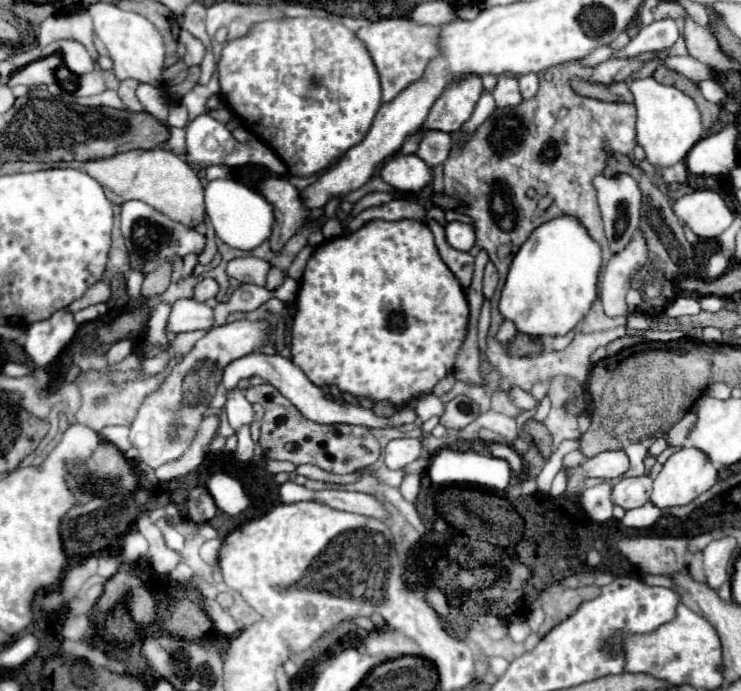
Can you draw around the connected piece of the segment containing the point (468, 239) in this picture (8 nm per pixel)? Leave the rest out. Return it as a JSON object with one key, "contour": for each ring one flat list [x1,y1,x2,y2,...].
{"contour":[[452,221,446,225,446,239,458,251,470,251,472,245,476,243,474,229,466,223,460,223,460,221]]}

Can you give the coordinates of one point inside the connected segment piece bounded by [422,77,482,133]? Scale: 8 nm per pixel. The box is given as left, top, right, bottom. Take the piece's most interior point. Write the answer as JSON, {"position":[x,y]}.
{"position":[453,109]}

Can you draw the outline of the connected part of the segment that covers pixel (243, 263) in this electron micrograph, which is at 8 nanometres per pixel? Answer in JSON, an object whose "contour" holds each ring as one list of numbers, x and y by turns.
{"contour":[[240,257,240,259,232,259,228,263,228,275,242,281,242,283,254,283,264,287,266,283,266,273,270,271,270,263,258,257]]}

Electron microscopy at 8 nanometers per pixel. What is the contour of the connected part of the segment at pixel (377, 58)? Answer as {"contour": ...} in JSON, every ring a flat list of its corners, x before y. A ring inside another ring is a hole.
{"contour":[[380,19,362,27,356,37,366,45,382,83,382,101,392,101,402,87,422,77,430,57,438,53,438,29,430,25,414,25,410,19]]}

